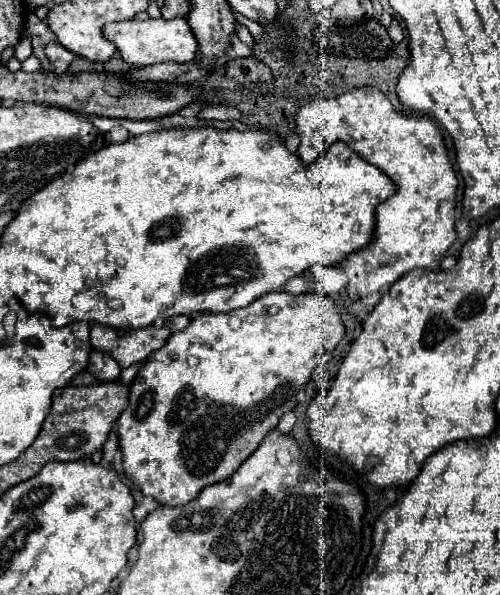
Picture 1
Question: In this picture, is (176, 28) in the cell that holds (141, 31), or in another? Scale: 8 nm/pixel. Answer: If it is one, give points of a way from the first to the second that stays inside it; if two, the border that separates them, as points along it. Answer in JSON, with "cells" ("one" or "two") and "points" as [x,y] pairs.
{"cells":"one","points":[[158,31]]}

